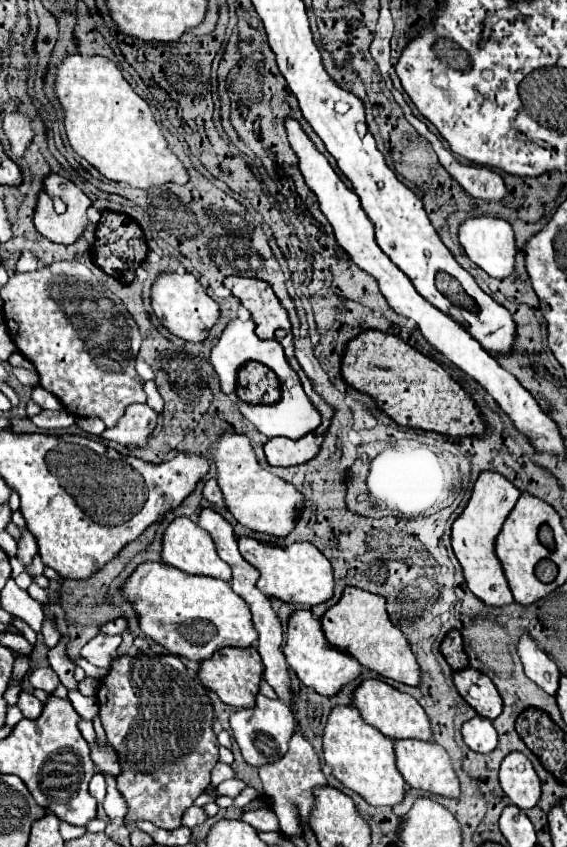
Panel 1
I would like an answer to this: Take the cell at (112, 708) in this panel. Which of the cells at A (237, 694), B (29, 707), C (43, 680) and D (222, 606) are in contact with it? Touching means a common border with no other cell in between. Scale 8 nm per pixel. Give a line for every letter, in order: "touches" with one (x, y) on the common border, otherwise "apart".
A: touches (200, 683)
B: apart
C: apart
D: touches (165, 649)

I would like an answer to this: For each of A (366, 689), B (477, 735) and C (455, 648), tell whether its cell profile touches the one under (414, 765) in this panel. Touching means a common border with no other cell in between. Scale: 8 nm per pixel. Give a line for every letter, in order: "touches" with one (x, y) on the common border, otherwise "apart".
A: touches (413, 738)
B: apart
C: apart

